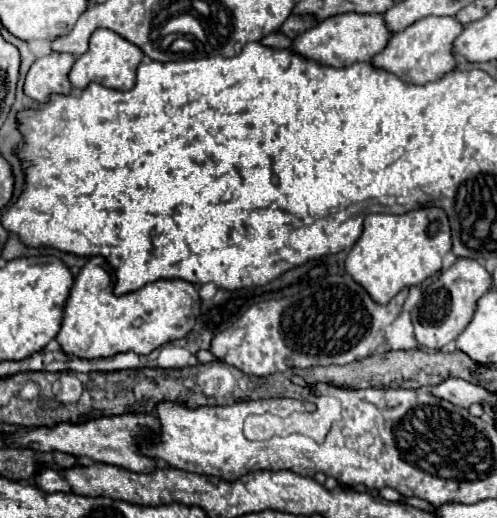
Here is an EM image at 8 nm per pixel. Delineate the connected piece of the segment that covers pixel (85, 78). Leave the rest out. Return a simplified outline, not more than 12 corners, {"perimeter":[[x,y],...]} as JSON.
{"perimeter":[[98,28],[70,84],[130,90],[142,50]]}

